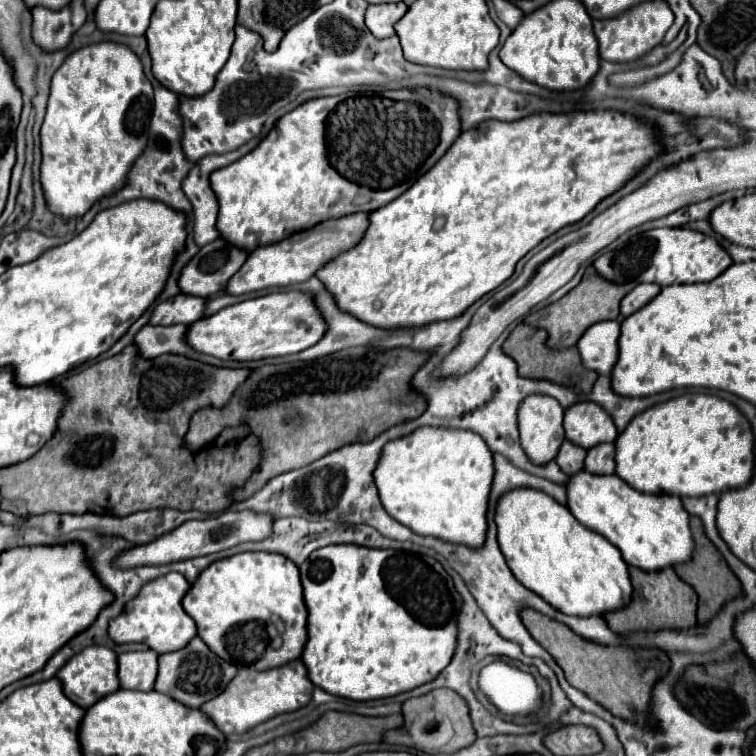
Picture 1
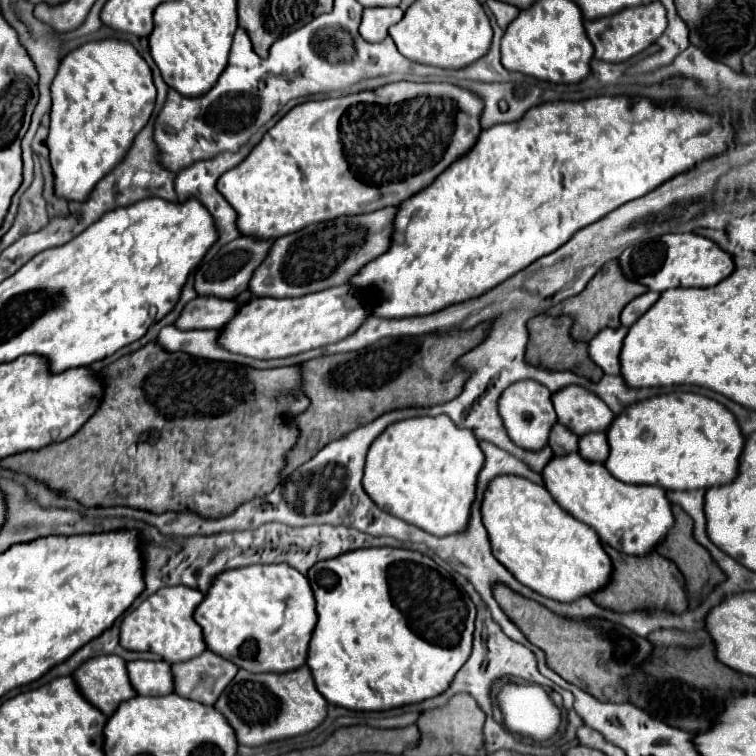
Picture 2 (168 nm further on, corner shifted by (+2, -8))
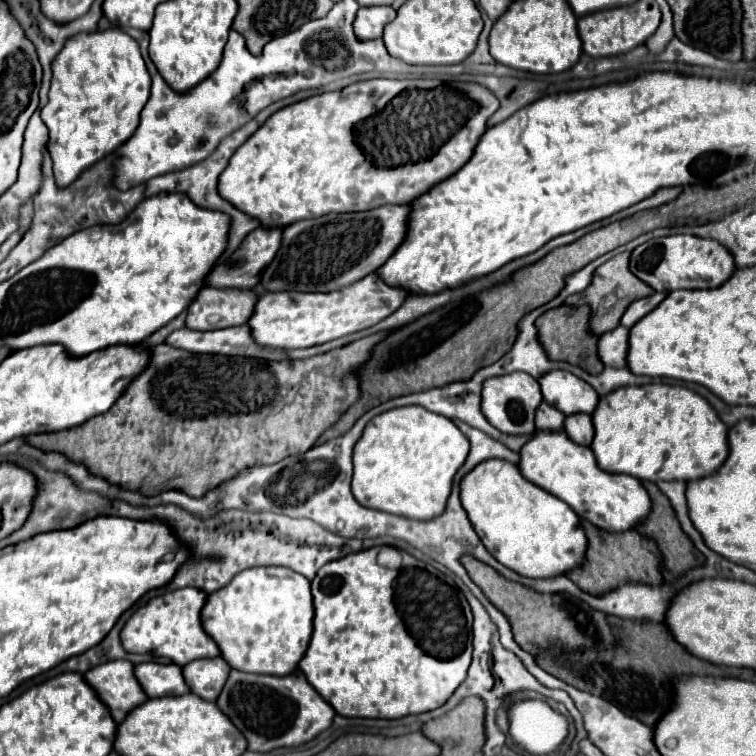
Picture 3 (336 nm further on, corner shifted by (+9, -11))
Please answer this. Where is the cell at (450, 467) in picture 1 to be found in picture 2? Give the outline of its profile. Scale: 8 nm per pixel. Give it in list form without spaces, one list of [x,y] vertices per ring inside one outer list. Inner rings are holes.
[[[447,415],[413,417],[395,421],[373,441],[367,451],[363,489],[383,511],[445,537],[465,529],[481,467],[483,451],[471,429],[453,425]]]

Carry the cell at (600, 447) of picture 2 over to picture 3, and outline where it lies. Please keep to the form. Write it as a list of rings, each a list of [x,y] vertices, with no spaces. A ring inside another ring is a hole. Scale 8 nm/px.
[[[568,416],[564,422],[564,430],[568,438],[580,446],[590,446],[594,440],[592,416]]]

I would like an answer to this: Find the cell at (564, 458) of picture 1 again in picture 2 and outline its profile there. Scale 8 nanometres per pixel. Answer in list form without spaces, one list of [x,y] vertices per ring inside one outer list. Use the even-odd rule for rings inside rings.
[[[557,421],[557,425],[553,425],[553,429],[549,433],[549,447],[557,455],[577,451],[577,435],[575,433],[569,433],[569,429],[565,429],[565,425],[561,425]]]

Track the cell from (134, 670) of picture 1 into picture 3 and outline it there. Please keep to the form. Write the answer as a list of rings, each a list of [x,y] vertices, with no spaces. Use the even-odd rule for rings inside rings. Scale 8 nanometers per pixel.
[[[136,664],[134,676],[142,684],[142,690],[148,698],[182,696],[188,692],[188,686],[182,678],[182,668],[176,664]]]

